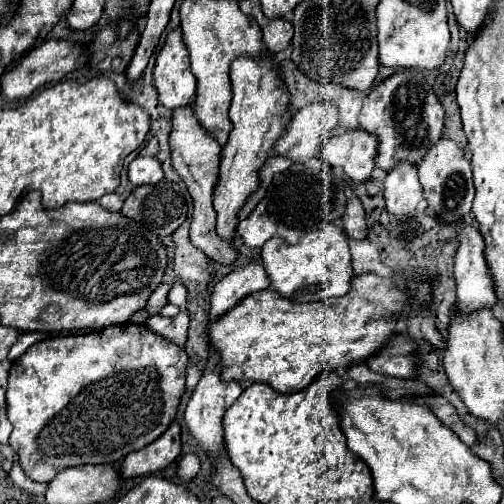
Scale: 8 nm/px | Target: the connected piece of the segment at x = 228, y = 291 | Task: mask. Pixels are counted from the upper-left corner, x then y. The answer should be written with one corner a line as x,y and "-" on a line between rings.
247,263
247,265
243,265
243,267
235,269
235,271
231,271
229,275
225,275
225,277
215,285
215,289
213,289
213,293
211,293
211,307
209,307
209,321
207,321
207,325
209,325
211,321
219,319
221,315
225,315
225,313
227,313
231,307
235,307
241,299
249,297
251,293
263,291
263,289
267,289
267,287
269,287
269,279
267,279
267,275
265,275
265,269
263,269
261,263

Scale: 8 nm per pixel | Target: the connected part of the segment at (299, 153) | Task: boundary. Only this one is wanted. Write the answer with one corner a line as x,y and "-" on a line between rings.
319,101
297,111
287,125
283,137
275,143
275,151
295,163
305,163
321,155
323,133
337,127
339,111
331,103

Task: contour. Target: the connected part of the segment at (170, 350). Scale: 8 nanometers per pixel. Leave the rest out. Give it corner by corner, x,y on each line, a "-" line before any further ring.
141,323
105,327
101,333
47,337
13,361
7,385
7,417
13,425
9,445
19,453
25,475
49,483
61,469
87,463
117,463
131,451
161,437
185,393
187,353

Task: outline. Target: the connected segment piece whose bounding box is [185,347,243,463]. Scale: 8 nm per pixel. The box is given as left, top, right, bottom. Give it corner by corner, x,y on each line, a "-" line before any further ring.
209,347
207,349
209,357
207,357
207,363
205,363
205,371
203,371
203,377
199,379
195,391
193,391
193,397
191,401
187,403
187,409
185,409
185,423
191,431
191,435
207,449
207,457
211,463
217,461
217,457
223,453
225,449
225,441
223,441
223,415
225,411
237,401
237,397
241,395
241,385
237,381
223,381
221,379
221,357
219,353

